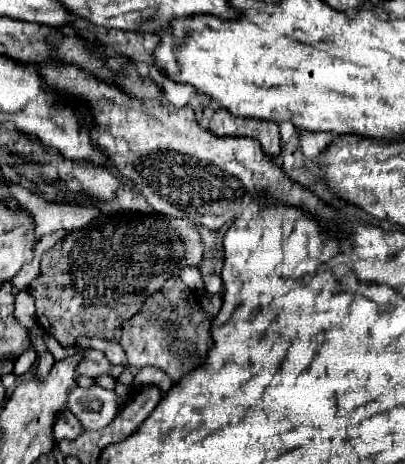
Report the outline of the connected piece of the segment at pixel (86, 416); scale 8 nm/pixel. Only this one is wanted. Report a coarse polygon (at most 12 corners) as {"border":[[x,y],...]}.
{"border":[[91,384],[69,392],[85,430],[101,430],[119,412],[113,390]]}

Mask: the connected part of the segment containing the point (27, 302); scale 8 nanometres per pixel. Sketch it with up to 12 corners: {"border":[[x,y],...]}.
{"border":[[27,290],[17,294],[15,318],[27,330],[35,326],[35,304]]}

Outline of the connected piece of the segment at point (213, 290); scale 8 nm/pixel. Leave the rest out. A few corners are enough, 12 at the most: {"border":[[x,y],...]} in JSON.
{"border":[[203,276],[205,292],[211,296],[221,292],[221,276]]}

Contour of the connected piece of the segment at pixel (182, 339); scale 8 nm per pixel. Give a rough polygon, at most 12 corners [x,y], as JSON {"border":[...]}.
{"border":[[179,276],[123,324],[129,366],[203,364],[211,320]]}

